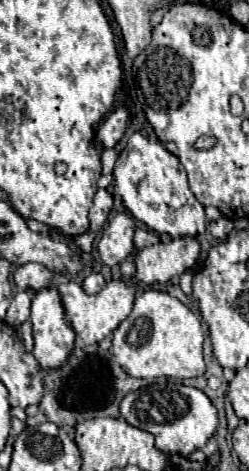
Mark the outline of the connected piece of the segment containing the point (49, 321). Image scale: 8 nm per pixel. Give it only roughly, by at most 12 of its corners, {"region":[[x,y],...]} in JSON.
{"region":[[60,295],[32,299],[34,357],[62,369],[74,349]]}

